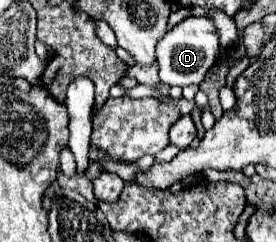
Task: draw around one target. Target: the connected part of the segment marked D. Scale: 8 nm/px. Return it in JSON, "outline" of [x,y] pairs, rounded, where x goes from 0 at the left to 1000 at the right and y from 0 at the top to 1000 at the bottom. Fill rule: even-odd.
{"outline":[[[681,66],[630,116],[616,116],[587,165],[565,190],[565,240],[580,273],[580,331],[609,355],[688,355],[688,347],[725,347],[746,314],[746,298],[768,281],[783,256],[783,223],[797,207],[790,140],[754,74],[710,74]]]}

